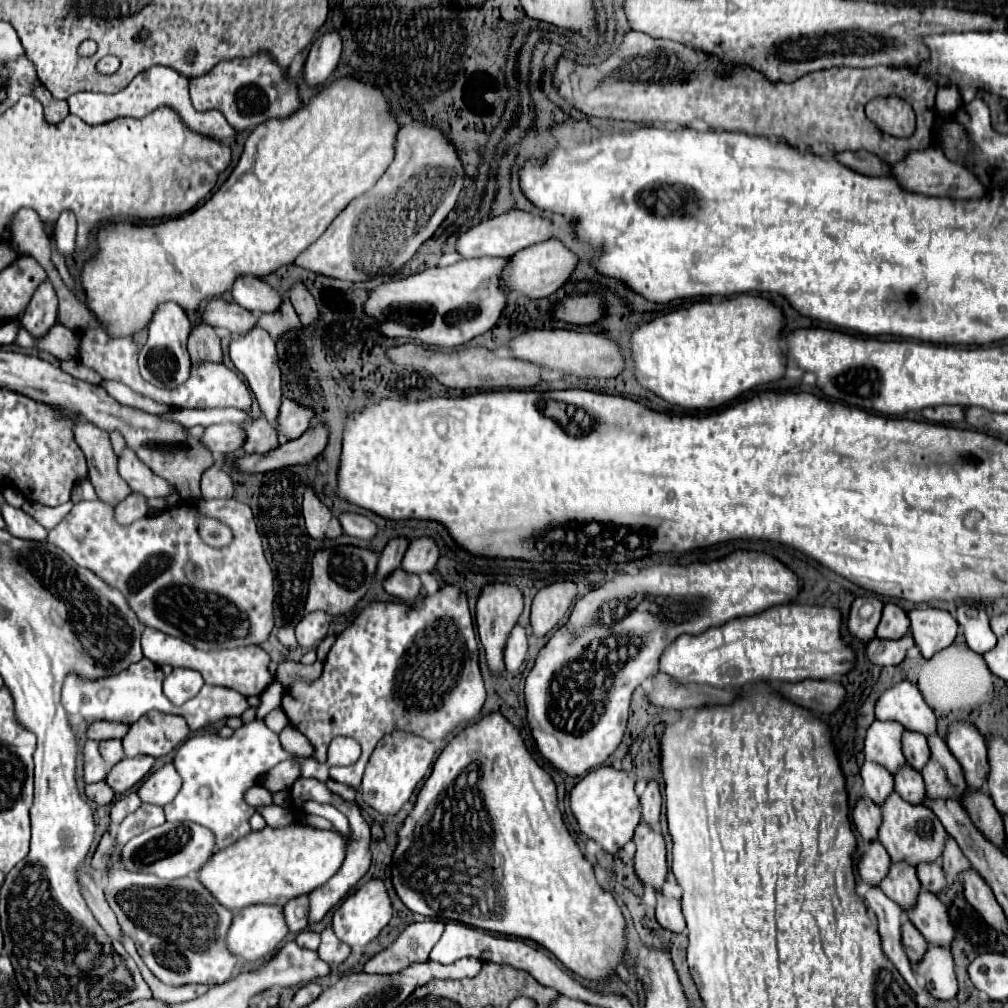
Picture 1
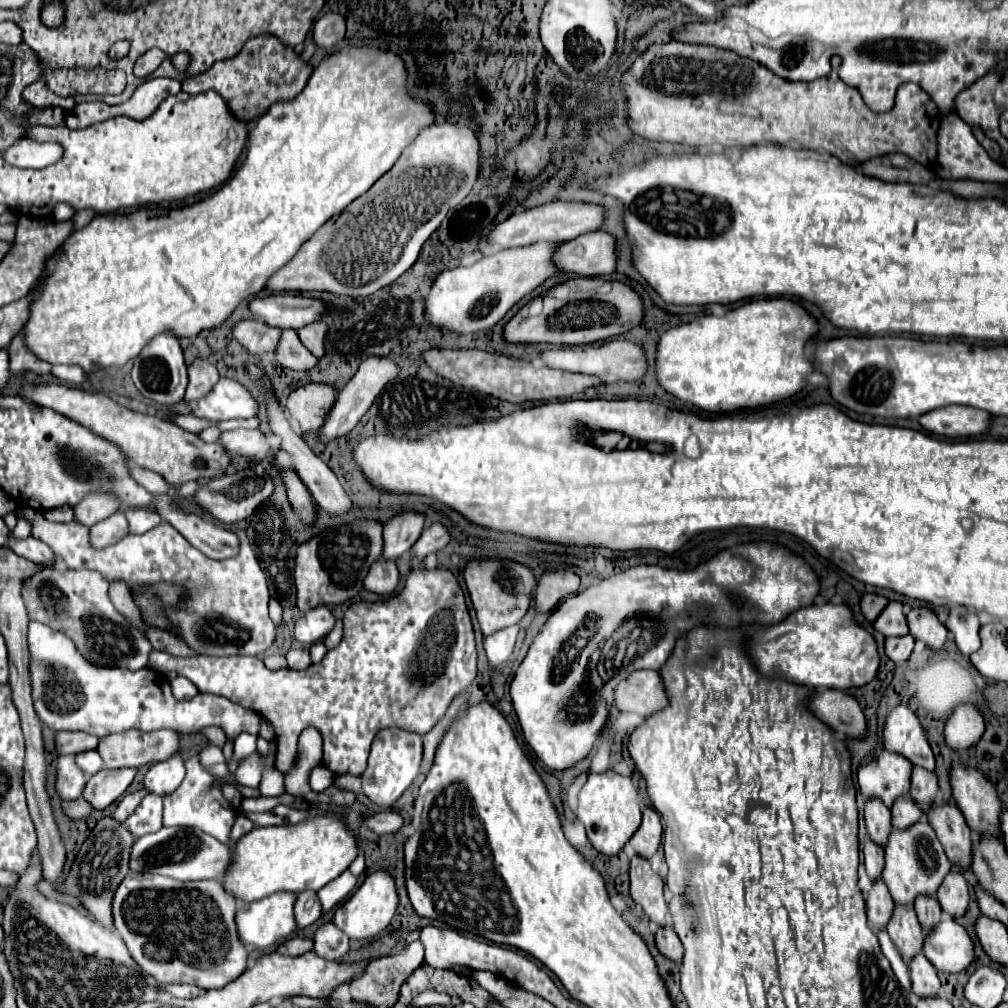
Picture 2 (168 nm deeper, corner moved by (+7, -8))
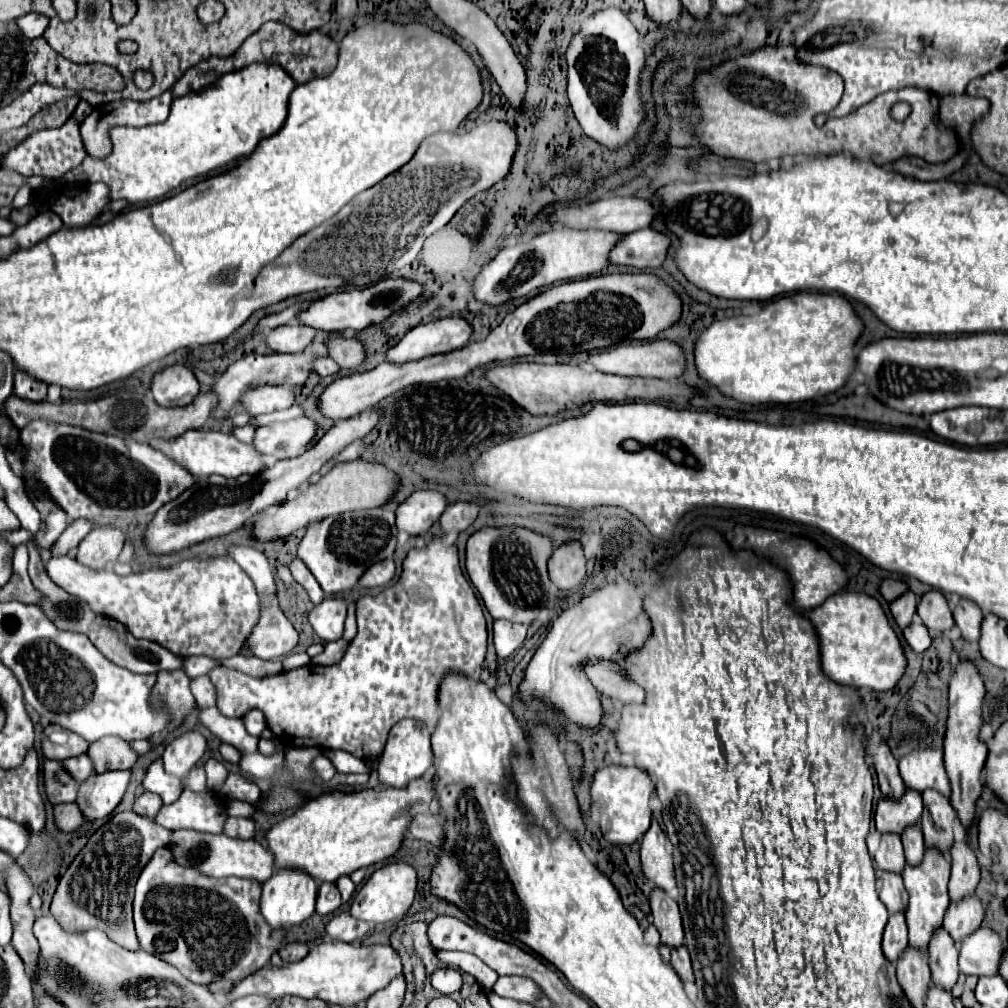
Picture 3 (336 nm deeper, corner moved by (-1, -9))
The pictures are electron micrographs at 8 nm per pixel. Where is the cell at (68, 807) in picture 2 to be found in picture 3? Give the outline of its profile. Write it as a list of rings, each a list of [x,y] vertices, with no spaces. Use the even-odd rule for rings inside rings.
[[[73,802],[73,804],[57,804],[55,806],[55,824],[63,830],[63,832],[73,832],[77,830],[81,824],[85,822],[85,816],[81,812],[81,808]]]

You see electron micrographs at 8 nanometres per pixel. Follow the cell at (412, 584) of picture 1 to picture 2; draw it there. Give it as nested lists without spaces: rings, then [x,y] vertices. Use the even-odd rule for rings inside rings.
[[[381,557],[371,565],[371,571],[367,573],[363,587],[367,591],[373,591],[373,593],[387,597],[387,595],[393,595],[397,583],[399,583],[399,571],[397,571],[395,561]]]

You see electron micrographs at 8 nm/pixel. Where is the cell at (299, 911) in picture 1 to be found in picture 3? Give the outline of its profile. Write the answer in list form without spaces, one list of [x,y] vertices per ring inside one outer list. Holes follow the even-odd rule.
[[[321,884],[319,892],[317,892],[317,908],[315,912],[319,916],[327,916],[333,914],[337,908],[341,906],[341,896],[335,884]]]

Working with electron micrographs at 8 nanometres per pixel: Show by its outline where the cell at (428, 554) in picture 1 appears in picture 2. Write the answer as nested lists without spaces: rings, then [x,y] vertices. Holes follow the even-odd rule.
[[[431,523],[429,527],[423,529],[421,539],[411,549],[411,555],[415,555],[419,561],[423,561],[423,557],[427,557],[429,553],[437,553],[449,541],[451,541],[449,529],[443,523]]]

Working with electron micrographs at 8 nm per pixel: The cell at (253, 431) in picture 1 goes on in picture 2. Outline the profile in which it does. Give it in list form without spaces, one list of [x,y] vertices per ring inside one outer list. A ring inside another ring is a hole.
[[[281,469],[281,473],[285,479],[285,487],[287,487],[287,495],[289,495],[291,505],[297,509],[303,523],[311,525],[315,521],[315,507],[313,507],[307,487],[303,485],[303,481],[297,477],[297,473],[293,469]]]

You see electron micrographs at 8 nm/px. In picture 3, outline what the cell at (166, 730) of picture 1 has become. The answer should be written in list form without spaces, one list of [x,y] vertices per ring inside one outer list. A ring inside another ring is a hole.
[[[105,736],[93,742],[87,754],[95,760],[95,772],[129,770],[139,760],[139,754],[131,748],[131,744],[119,736]]]

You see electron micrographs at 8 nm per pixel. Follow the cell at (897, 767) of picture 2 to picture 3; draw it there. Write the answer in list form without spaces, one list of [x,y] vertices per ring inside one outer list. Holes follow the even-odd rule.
[[[905,788],[901,798],[881,796],[875,810],[875,826],[877,832],[899,832],[907,828],[907,824],[915,824],[921,818],[923,802],[921,794],[913,788]]]

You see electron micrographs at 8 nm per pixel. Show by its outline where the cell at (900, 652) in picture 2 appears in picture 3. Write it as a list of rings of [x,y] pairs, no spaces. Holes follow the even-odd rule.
[[[915,618],[913,624],[909,624],[909,626],[903,630],[903,636],[905,636],[905,642],[911,646],[911,650],[917,652],[917,654],[923,654],[923,652],[931,646],[929,632],[927,632],[927,628],[921,624],[919,618]]]

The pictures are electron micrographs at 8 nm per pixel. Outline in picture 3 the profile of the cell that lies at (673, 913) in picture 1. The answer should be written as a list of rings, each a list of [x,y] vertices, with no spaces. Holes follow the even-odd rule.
[[[679,946],[679,948],[671,948],[671,966],[675,968],[675,972],[679,974],[681,980],[693,982],[693,970],[691,970],[691,960],[689,960],[689,952],[687,946]]]

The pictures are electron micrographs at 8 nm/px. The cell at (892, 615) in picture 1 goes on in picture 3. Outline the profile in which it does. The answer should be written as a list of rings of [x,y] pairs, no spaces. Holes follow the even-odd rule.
[[[905,592],[903,596],[899,596],[895,602],[891,602],[889,610],[897,622],[897,626],[903,630],[911,624],[913,620],[913,614],[915,614],[915,608],[917,608],[917,596],[913,592]]]

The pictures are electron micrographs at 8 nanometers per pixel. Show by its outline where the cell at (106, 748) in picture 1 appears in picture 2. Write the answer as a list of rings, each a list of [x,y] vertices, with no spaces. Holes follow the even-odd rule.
[[[83,751],[79,755],[75,755],[75,763],[79,763],[81,771],[91,777],[95,775],[99,769],[103,769],[103,759],[99,757],[97,751]]]

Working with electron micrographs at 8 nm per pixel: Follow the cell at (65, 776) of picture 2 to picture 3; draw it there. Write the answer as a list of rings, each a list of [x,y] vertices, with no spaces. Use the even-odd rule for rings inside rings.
[[[47,760],[43,764],[43,770],[45,770],[45,790],[47,790],[49,802],[61,804],[61,802],[77,800],[79,782],[63,768],[61,762]]]

